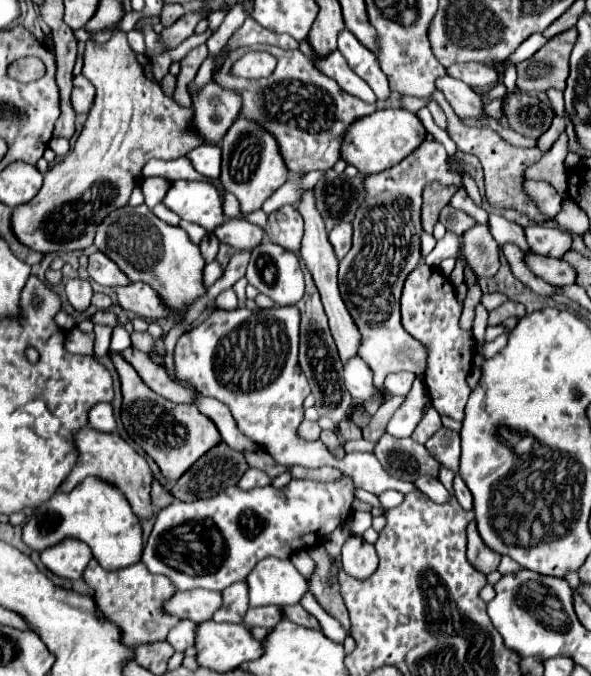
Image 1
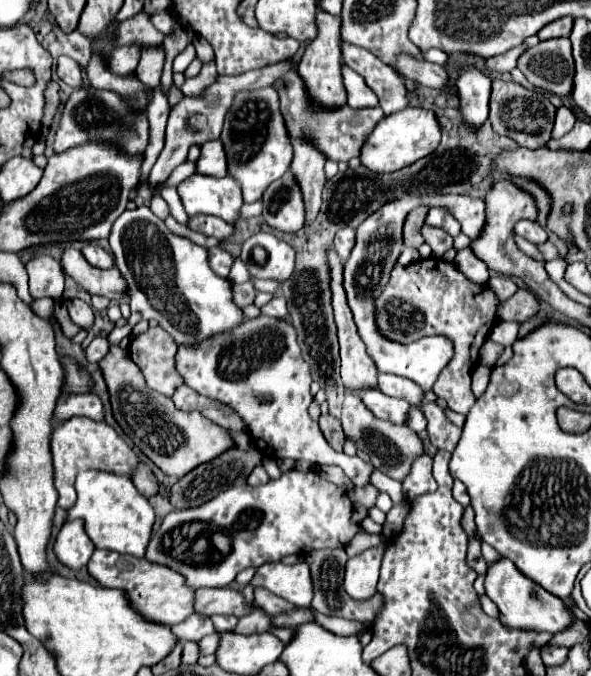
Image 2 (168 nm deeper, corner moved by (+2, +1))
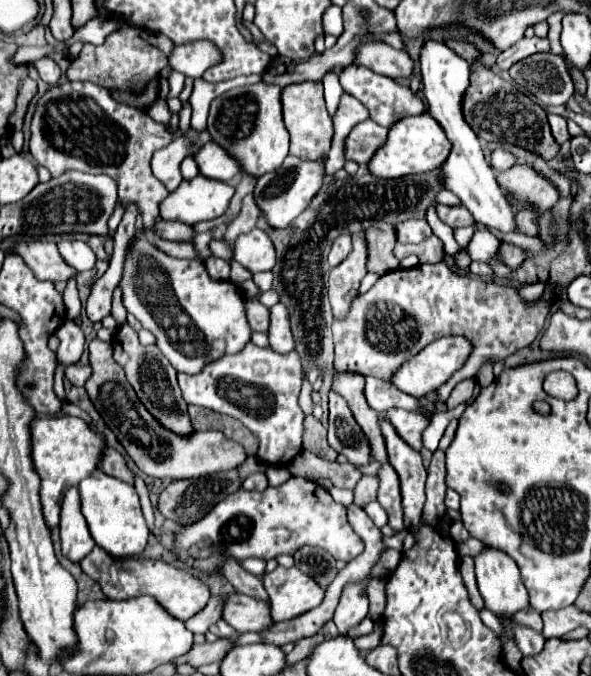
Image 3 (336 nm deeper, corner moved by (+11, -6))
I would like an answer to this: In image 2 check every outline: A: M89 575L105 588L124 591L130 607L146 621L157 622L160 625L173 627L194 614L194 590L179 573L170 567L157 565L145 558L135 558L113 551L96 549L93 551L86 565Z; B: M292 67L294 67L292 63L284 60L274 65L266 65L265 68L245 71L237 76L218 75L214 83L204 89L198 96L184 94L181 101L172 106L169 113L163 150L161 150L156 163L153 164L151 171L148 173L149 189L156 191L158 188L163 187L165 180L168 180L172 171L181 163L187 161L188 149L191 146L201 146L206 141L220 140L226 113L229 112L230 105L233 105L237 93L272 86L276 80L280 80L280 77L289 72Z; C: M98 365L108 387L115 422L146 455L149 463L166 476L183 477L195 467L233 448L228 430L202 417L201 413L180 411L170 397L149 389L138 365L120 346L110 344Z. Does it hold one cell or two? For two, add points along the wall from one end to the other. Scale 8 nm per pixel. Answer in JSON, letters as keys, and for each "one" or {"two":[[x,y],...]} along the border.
{"A":"one","B":"one","C":"one"}

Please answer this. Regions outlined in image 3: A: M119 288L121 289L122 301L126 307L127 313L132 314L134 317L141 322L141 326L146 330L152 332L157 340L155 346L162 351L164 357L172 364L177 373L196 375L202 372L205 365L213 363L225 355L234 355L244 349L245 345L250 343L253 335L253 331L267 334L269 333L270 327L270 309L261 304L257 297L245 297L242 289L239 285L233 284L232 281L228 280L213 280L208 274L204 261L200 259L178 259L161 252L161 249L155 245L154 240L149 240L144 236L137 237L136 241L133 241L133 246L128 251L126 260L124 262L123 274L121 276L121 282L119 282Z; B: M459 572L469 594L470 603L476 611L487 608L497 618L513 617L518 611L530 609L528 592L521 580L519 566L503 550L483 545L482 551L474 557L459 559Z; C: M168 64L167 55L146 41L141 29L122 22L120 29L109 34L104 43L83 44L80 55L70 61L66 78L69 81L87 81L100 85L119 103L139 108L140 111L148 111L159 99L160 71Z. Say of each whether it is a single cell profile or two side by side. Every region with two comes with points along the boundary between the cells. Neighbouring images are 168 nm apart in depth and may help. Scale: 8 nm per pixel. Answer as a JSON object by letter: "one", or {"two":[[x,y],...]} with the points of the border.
{"A":{"two":[[245,297],[244,310],[248,325],[252,331]]},"B":{"two":[[473,557],[476,587],[485,606]]},"C":"one"}

